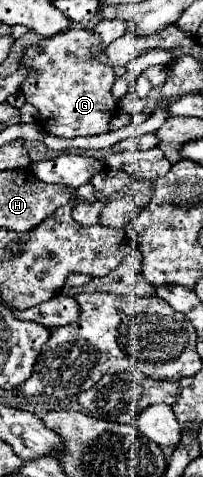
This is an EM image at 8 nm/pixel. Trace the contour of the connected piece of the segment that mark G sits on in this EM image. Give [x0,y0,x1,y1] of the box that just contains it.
[21,29,117,135]

